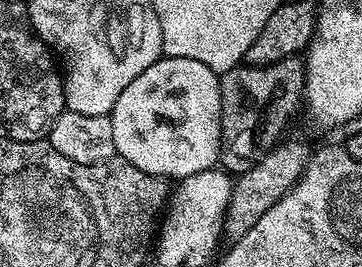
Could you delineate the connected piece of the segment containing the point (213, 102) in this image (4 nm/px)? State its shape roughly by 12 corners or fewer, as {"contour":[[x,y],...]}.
{"contour":[[163,55],[109,115],[115,153],[174,182],[222,155],[219,73]]}

